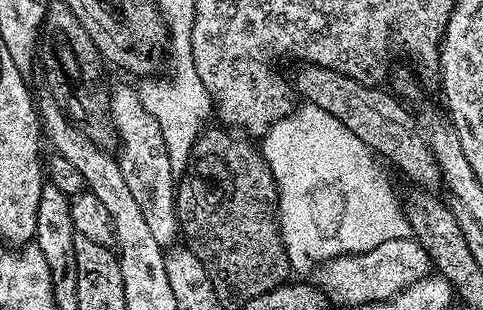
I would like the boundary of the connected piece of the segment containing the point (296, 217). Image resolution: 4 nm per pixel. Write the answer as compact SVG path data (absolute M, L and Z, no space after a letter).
M310 104L302 106L302 110L301 107L294 109L292 114L276 122L263 136L266 154L280 183L285 238L297 266L312 271L322 262L344 254L366 254L371 248L383 244L383 240L410 237L409 222L402 205L385 184L373 151L367 148L367 144L363 144L363 140L359 140L359 136L355 136L355 132L331 116L330 112Z

